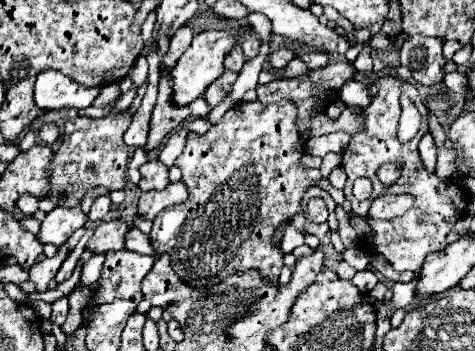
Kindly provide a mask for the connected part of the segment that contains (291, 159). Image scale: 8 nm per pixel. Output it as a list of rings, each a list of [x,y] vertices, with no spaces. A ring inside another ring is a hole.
[[[257,100],[239,102],[227,110],[227,114],[209,132],[201,136],[193,132],[187,134],[185,150],[175,164],[183,172],[183,182],[187,184],[191,198],[157,214],[151,230],[151,244],[159,254],[169,252],[171,266],[177,270],[179,278],[193,282],[193,286],[213,286],[213,282],[221,282],[221,278],[237,270],[257,268],[269,282],[279,280],[283,254],[271,242],[273,230],[281,222],[291,220],[297,212],[305,212],[305,206],[301,206],[303,192],[321,178],[317,170],[301,166],[305,142],[295,126],[295,118],[297,106],[291,100],[273,104],[261,104]]]

